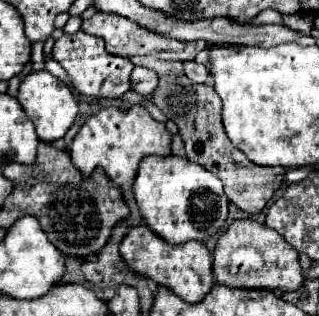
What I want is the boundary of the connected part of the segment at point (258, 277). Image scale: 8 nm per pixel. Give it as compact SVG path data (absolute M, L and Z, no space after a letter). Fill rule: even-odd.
M253 219L233 221L219 237L213 251L213 275L221 285L245 289L295 291L303 283L299 253L289 243L285 243L285 239L277 235L277 231Z

